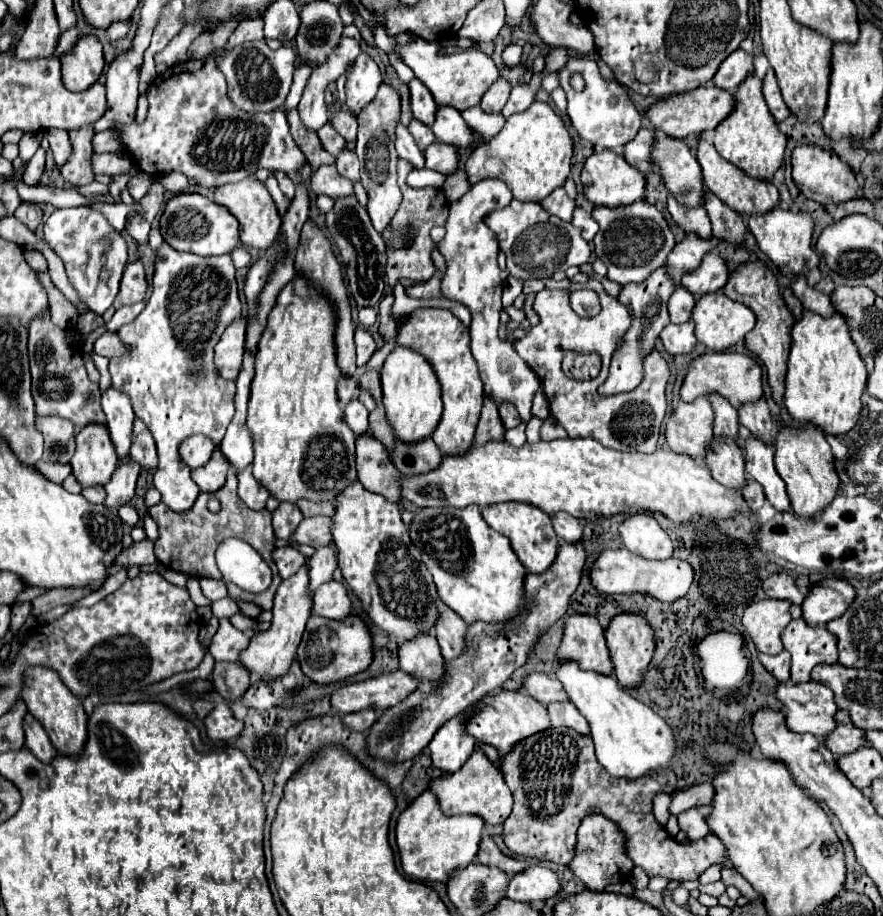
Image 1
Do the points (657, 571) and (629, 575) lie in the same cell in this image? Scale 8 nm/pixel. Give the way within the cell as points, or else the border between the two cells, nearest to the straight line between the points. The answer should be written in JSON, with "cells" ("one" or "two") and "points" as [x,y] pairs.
{"cells":"one","points":[[643,568]]}

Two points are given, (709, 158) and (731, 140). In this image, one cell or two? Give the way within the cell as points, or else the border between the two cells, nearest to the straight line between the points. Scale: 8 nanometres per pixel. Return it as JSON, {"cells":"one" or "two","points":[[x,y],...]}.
{"cells":"two","points":[[711,138],[717,152],[725,160],[732,162],[753,178],[772,179]]}

